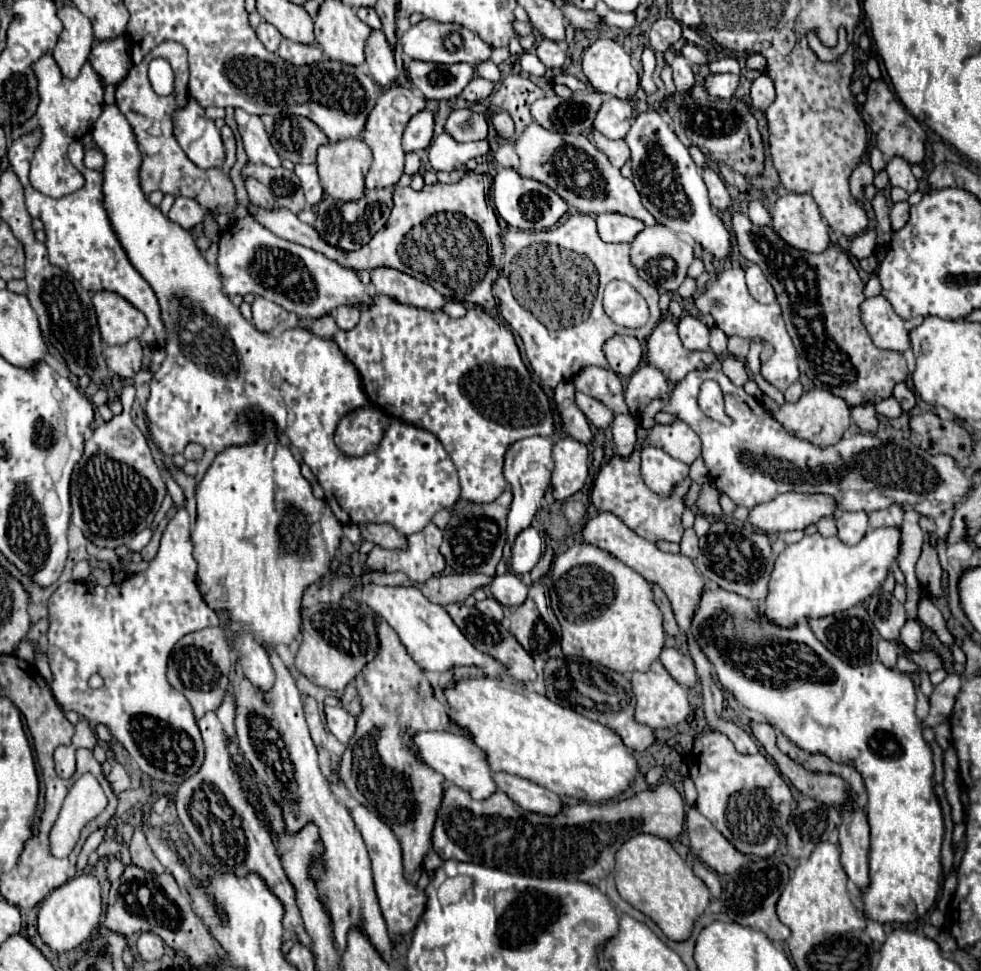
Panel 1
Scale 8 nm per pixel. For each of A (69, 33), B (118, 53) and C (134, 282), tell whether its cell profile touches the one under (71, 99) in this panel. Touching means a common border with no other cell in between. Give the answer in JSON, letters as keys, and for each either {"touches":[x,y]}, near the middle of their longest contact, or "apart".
{"A":{"touches":[62,71]},"B":{"touches":[97,71]},"C":{"touches":[69,160]}}

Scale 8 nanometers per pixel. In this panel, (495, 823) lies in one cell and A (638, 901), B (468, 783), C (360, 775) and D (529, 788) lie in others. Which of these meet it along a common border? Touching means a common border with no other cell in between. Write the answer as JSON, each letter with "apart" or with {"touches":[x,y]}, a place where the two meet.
{"A":{"touches":[629,839]},"B":{"touches":[469,793]},"C":{"touches":[437,815]},"D":{"touches":[529,810]}}

